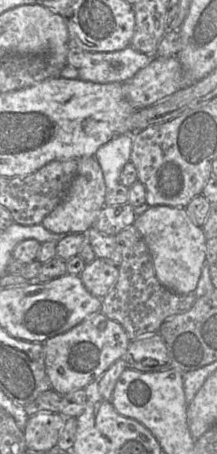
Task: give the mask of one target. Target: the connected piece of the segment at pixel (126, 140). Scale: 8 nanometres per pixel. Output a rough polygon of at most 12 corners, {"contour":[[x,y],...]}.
{"contour":[[121,134],[99,147],[106,192],[119,182],[130,161],[133,134]]}

